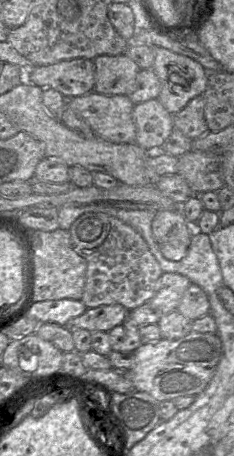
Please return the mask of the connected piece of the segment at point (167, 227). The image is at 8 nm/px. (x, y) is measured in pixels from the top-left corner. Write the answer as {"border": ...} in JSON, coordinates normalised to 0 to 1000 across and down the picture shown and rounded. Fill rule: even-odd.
{"border":[[[761,458],[671,463],[650,491],[654,520],[692,559],[726,572],[769,572],[803,553],[825,493]]]}

